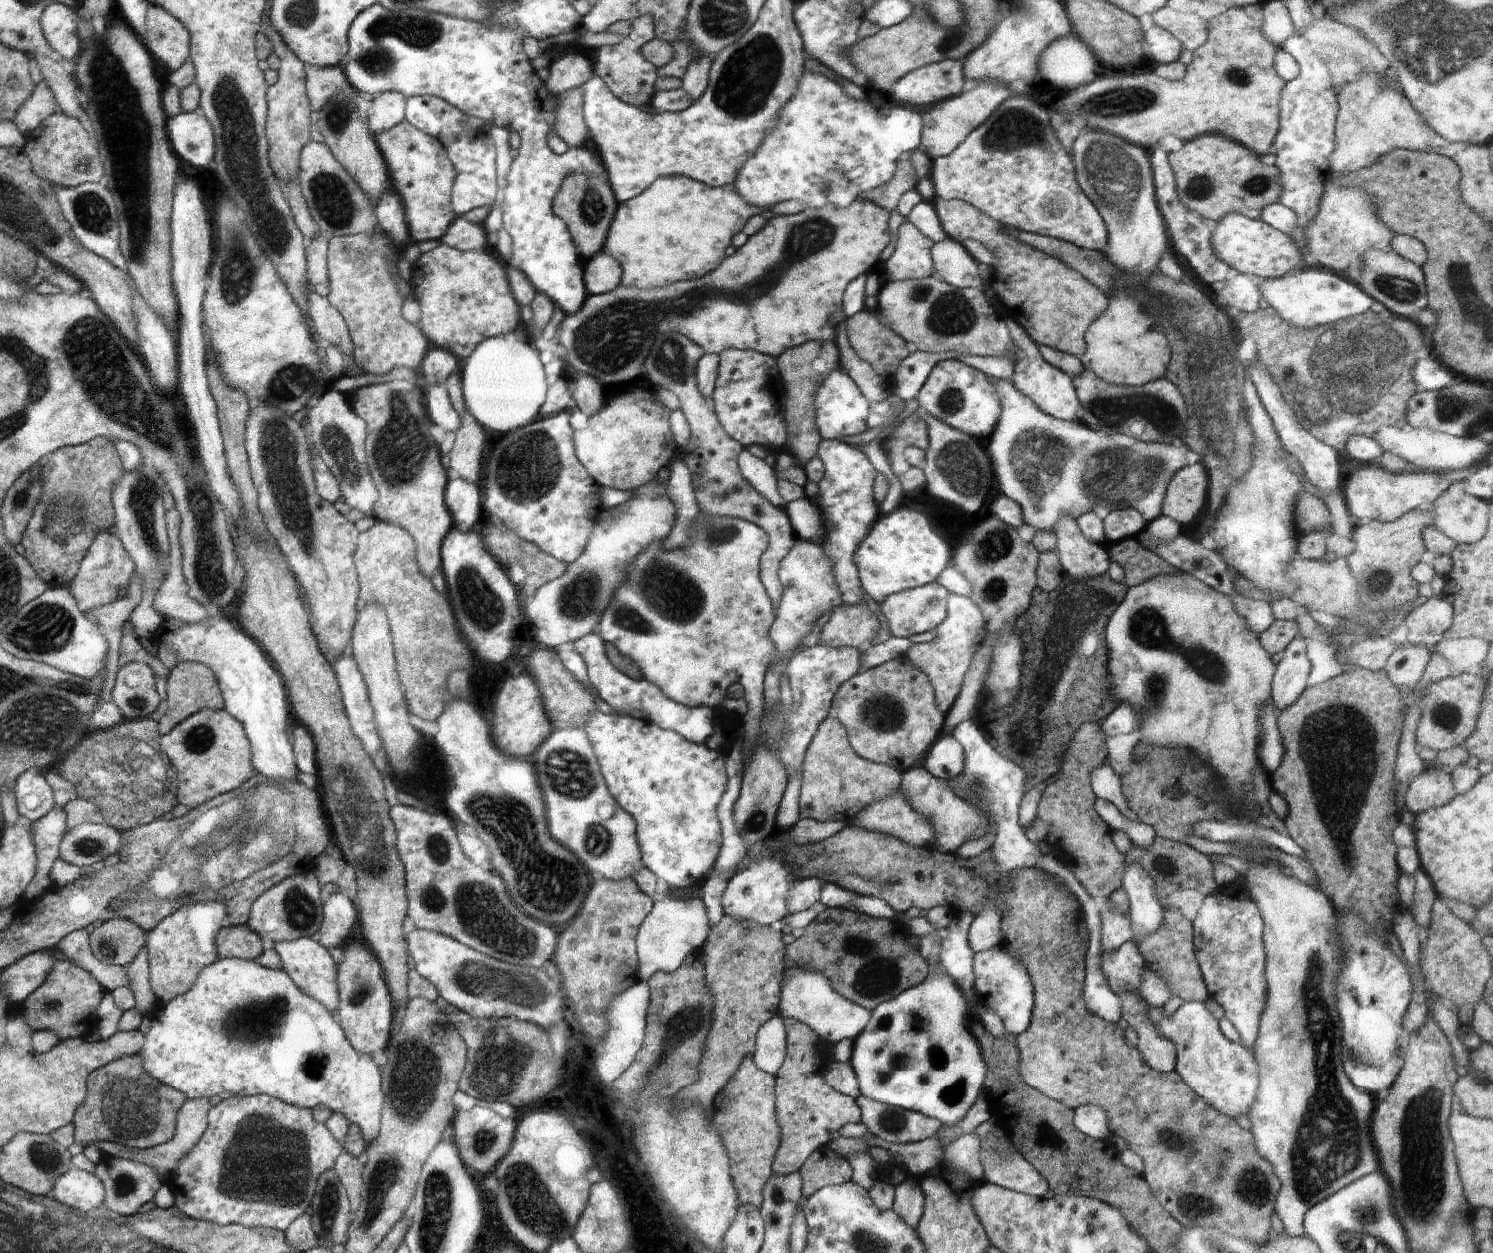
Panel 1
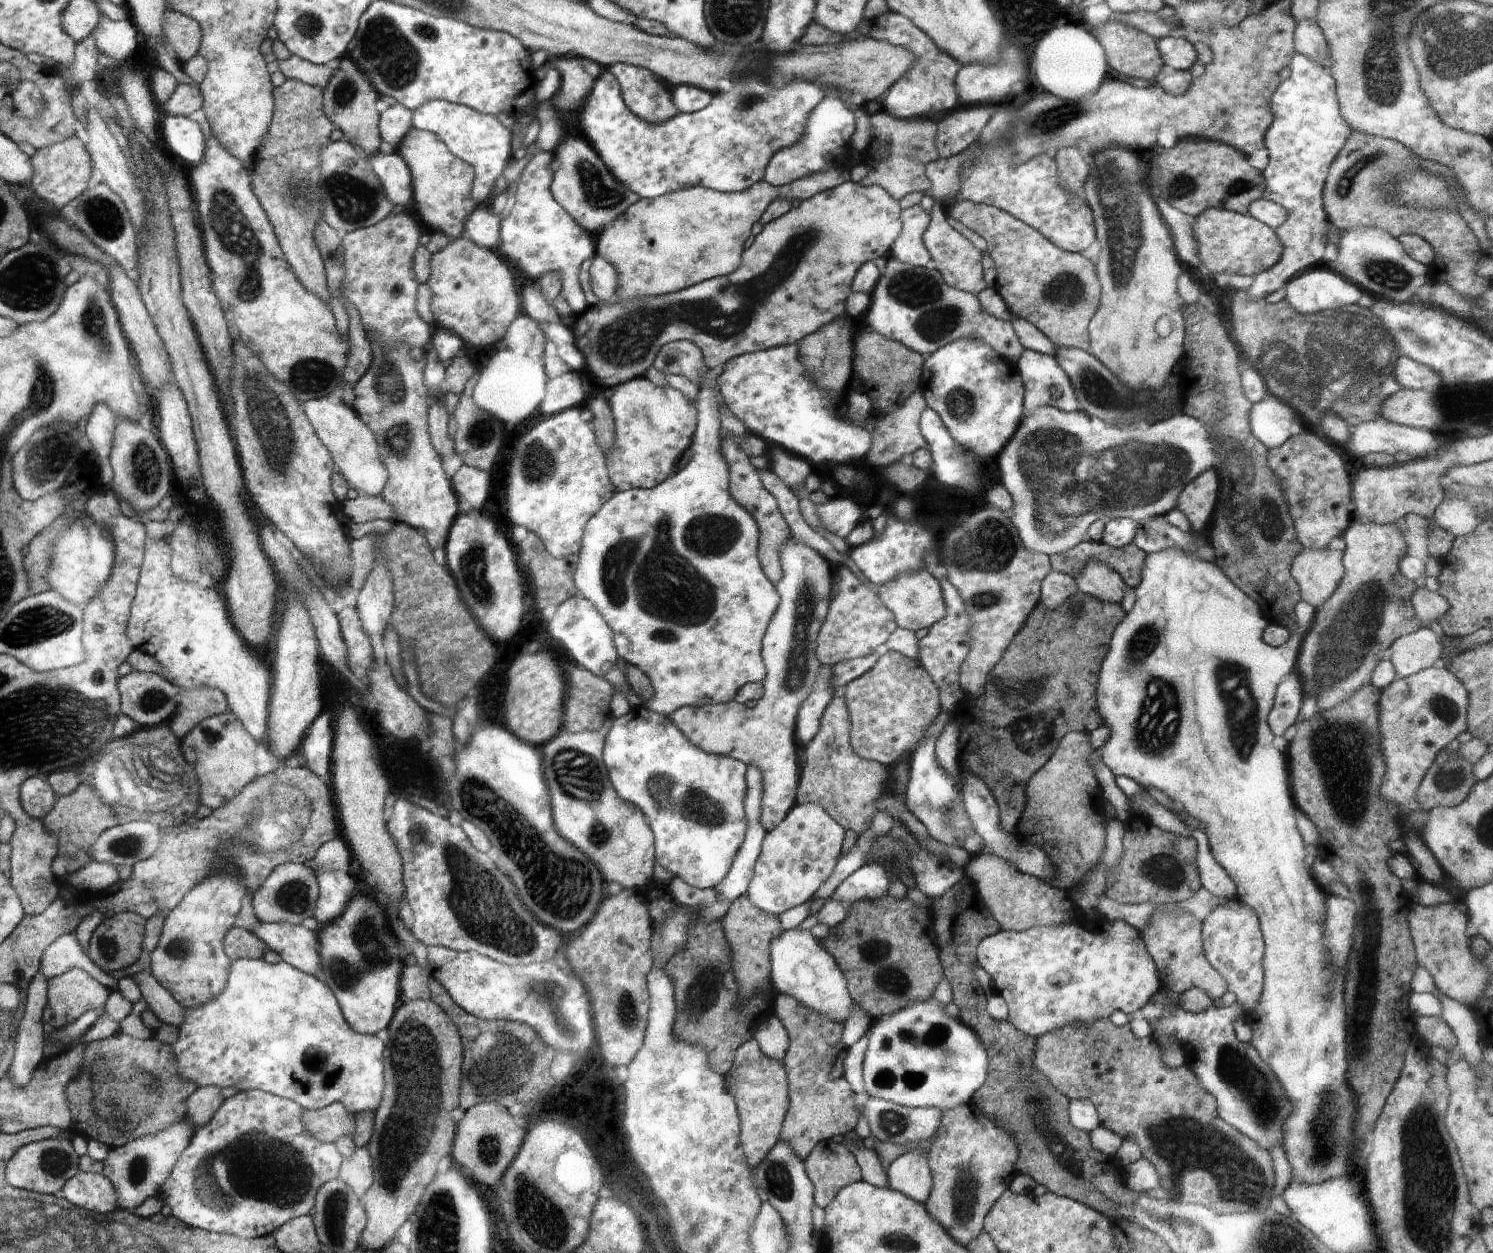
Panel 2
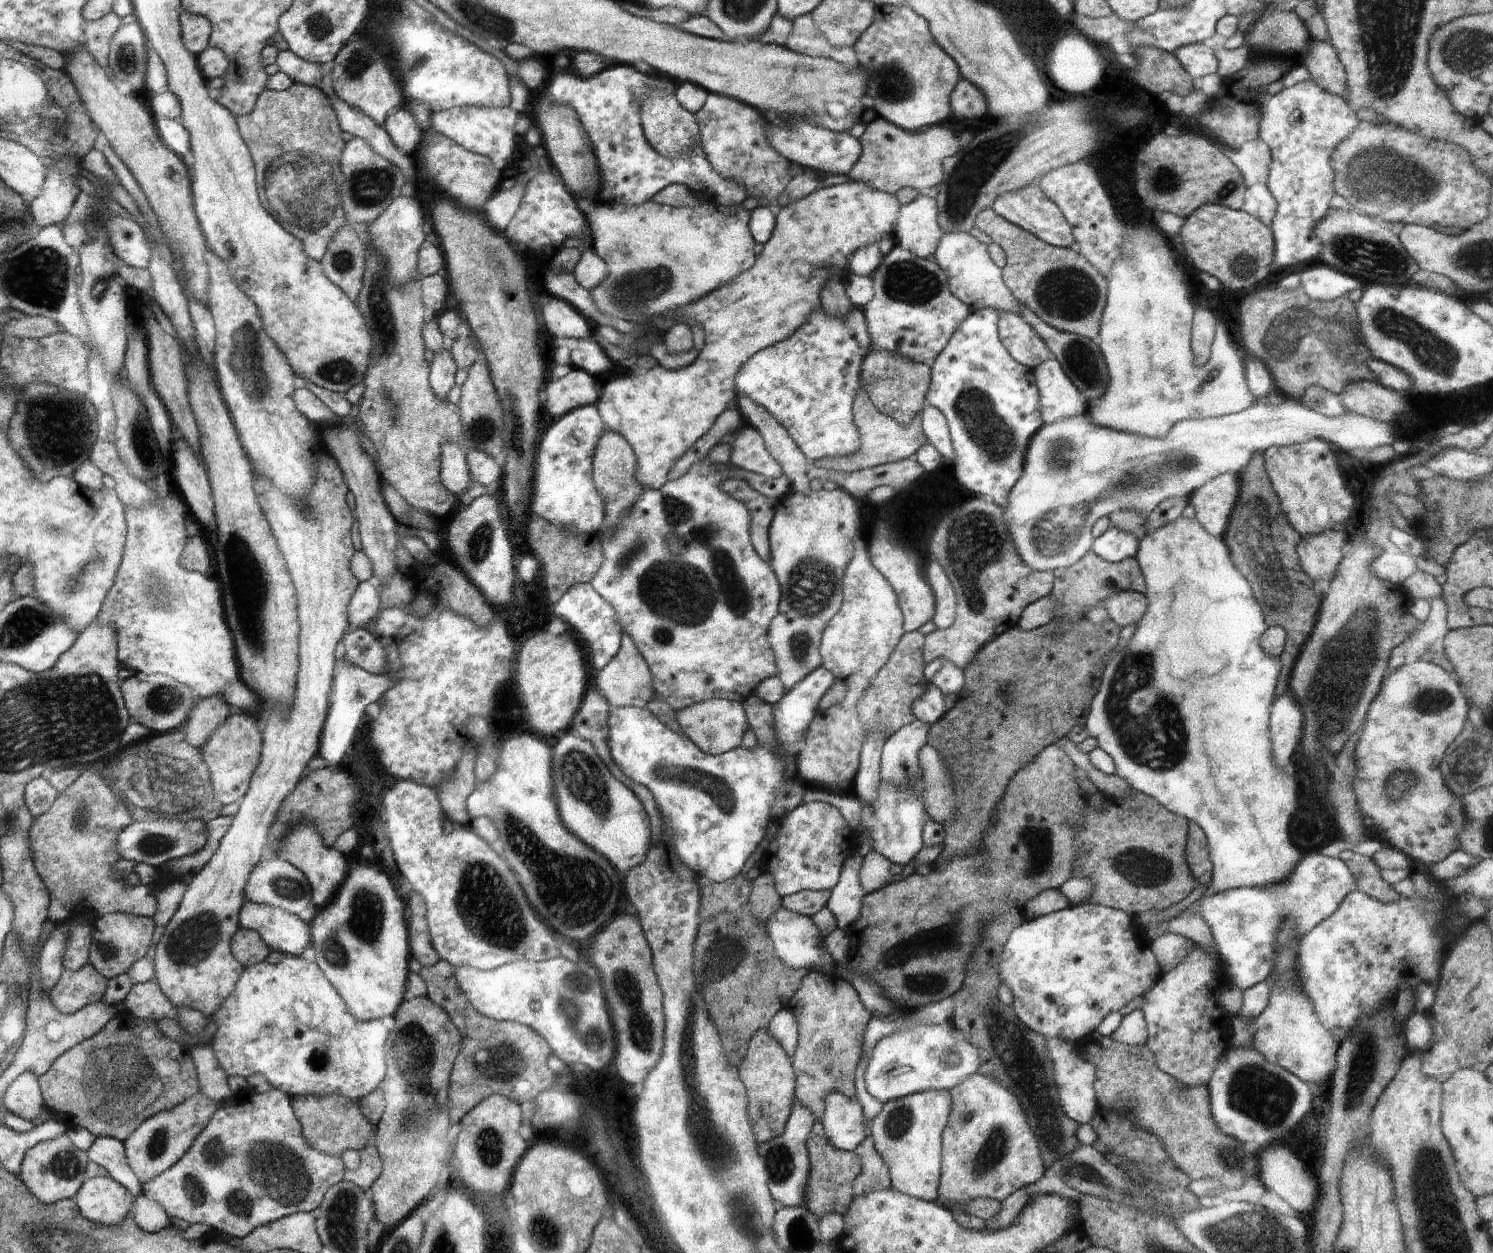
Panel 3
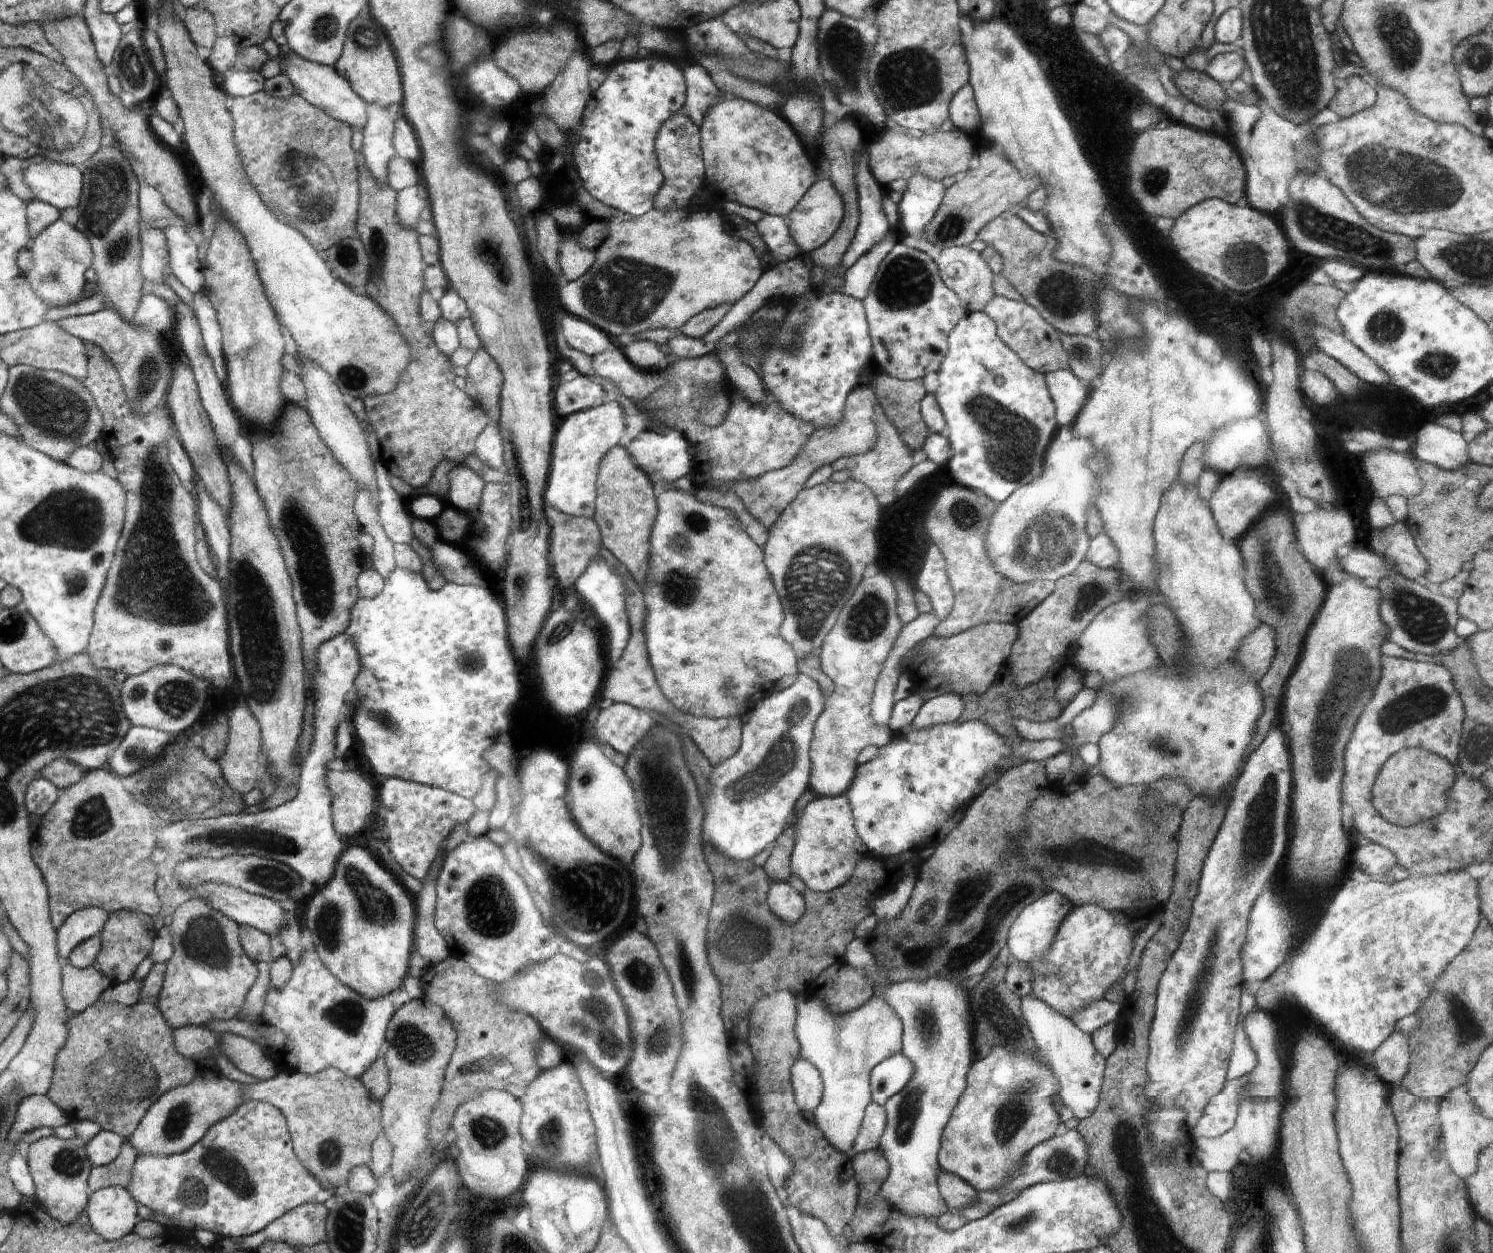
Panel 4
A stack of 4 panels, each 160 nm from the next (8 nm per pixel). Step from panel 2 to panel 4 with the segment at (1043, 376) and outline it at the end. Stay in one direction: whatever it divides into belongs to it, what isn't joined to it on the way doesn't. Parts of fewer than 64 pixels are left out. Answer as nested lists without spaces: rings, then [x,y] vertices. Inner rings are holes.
[[[1068,369],[1052,371],[1044,376],[1055,404],[1055,419],[1058,426],[1072,426],[1072,422],[1086,404],[1090,390]]]

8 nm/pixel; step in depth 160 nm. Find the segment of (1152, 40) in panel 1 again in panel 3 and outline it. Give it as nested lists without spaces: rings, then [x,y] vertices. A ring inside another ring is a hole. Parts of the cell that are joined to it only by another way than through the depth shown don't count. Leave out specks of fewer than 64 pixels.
[[[1202,43],[1180,47],[1174,56],[1190,73],[1194,80],[1199,81],[1206,74],[1214,74],[1219,67],[1215,51]]]

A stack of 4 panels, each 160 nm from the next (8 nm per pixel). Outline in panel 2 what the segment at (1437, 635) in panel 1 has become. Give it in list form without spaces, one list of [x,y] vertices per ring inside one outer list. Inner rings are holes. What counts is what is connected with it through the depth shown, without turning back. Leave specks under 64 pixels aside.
[[[1418,587],[1411,598],[1415,613],[1420,619],[1420,627],[1430,627],[1432,620],[1449,610],[1449,602],[1439,593],[1430,591],[1427,587]]]

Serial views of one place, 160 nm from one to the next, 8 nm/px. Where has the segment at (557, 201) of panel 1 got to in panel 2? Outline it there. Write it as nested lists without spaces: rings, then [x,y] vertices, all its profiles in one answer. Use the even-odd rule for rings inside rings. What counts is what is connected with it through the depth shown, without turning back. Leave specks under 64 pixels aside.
[[[564,132],[564,138],[553,156],[555,165],[551,191],[555,199],[564,204],[575,221],[593,235],[598,235],[623,215],[631,204],[638,202],[640,196],[611,175],[599,153],[580,134],[572,136]]]

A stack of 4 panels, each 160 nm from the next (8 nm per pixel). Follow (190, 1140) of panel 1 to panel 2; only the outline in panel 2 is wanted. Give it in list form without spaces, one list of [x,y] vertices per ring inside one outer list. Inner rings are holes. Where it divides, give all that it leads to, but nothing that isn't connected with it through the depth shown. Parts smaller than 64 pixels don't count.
[[[217,1086],[199,1087],[187,1100],[187,1114],[201,1127],[215,1116],[215,1112],[222,1106],[225,1098]]]

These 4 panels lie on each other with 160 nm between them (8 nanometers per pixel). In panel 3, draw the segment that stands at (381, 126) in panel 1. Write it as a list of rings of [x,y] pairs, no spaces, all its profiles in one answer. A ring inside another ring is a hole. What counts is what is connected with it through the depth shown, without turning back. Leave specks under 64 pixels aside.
[[[406,108],[398,110],[396,114],[388,117],[387,123],[383,124],[392,142],[407,155],[414,153],[416,146],[422,140],[422,132],[412,118],[412,114]]]

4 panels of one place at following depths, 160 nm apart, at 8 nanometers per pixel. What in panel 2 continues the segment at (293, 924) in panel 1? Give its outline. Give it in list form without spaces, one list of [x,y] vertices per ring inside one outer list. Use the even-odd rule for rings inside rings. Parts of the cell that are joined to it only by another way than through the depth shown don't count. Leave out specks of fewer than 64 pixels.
[[[288,862],[276,867],[266,882],[254,892],[252,906],[256,921],[300,925],[306,918],[314,916],[318,898],[319,884],[312,867],[300,862]]]

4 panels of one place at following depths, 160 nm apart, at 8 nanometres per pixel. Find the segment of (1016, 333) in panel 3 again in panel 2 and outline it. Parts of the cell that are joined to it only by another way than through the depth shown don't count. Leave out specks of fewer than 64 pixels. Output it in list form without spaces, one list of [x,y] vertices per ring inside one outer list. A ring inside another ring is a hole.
[[[888,255],[884,274],[870,292],[871,303],[867,310],[868,327],[888,339],[906,345],[910,350],[932,354],[937,348],[956,339],[974,337],[988,343],[1007,360],[1018,362],[1022,350],[1010,320],[988,315],[972,293],[948,286],[932,260],[926,267],[913,267]]]

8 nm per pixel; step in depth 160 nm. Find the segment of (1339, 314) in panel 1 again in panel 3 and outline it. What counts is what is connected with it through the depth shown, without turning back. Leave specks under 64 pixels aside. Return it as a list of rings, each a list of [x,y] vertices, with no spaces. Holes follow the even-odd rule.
[[[1314,266],[1300,273],[1300,287],[1314,300],[1334,300],[1361,287],[1354,276],[1348,276],[1330,266]]]

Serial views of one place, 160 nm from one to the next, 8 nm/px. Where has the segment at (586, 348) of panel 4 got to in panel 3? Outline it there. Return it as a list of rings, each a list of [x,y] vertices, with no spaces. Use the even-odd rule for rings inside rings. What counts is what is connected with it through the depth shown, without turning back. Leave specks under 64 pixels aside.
[[[551,296],[550,304],[541,305],[541,318],[551,337],[590,339],[596,342],[594,327],[589,328],[582,315],[566,301]]]

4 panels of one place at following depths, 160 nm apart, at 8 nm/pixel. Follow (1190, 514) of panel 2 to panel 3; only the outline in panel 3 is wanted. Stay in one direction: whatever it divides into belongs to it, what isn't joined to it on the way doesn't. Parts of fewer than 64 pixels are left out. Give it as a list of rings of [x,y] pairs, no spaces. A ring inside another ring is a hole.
[[[1224,473],[1197,488],[1189,498],[1195,508],[1195,519],[1212,536],[1226,532],[1230,512],[1240,496],[1240,480],[1236,473]]]

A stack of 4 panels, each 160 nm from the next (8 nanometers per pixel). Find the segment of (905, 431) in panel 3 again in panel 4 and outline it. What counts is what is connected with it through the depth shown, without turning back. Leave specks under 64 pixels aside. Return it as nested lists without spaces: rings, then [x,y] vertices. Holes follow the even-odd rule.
[[[858,384],[846,397],[843,408],[843,419],[839,420],[838,427],[818,427],[808,437],[807,443],[802,447],[801,453],[783,469],[768,471],[760,478],[733,483],[734,491],[744,503],[747,511],[763,524],[768,532],[781,512],[795,499],[795,496],[804,489],[806,479],[821,464],[832,464],[843,456],[859,455],[871,451],[877,433],[875,432],[874,418],[875,392],[870,386]]]

